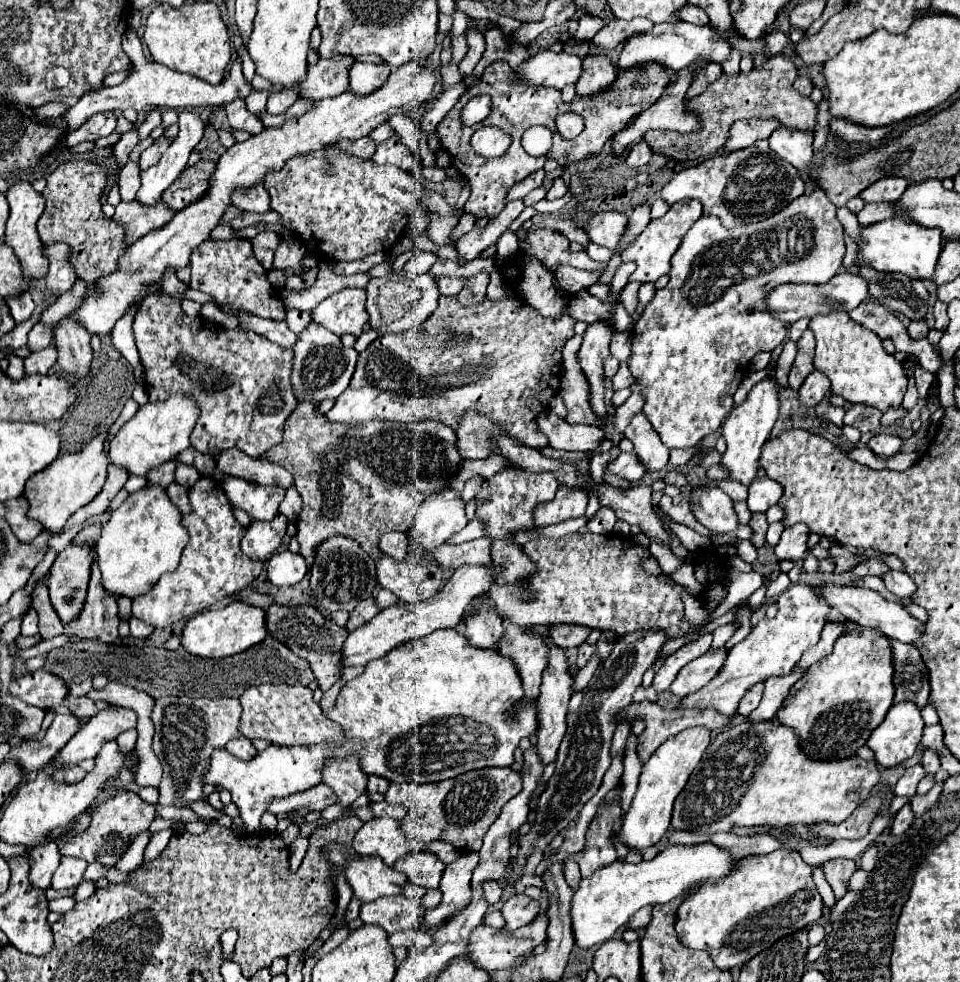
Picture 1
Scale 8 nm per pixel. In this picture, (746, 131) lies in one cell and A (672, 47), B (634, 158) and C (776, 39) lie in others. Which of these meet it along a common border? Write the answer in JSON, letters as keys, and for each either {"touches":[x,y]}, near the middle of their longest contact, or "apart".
{"A":"apart","B":"apart","C":"apart"}

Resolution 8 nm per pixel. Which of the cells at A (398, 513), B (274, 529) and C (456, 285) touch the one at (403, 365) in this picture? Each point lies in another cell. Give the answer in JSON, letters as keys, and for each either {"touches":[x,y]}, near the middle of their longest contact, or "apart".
{"A":{"touches":[390,421]},"B":"apart","C":{"touches":[447,295]}}

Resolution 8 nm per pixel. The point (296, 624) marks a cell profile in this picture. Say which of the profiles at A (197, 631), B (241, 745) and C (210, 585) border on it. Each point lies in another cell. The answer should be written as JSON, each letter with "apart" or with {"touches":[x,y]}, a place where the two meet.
{"A":{"touches":[264,621]},"B":"apart","C":"apart"}

